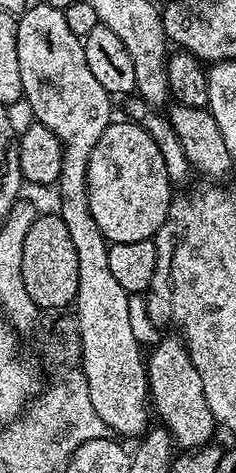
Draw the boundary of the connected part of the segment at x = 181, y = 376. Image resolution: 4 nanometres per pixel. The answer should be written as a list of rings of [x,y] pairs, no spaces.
[[[179,338],[160,339],[156,345],[147,353],[146,367],[148,369],[148,395],[151,407],[160,415],[159,423],[172,435],[175,447],[180,450],[189,448],[201,448],[204,444],[213,443],[215,432],[218,432],[218,425],[214,414],[210,414],[210,406],[206,406],[206,390],[202,390],[202,378],[190,362],[190,354],[184,347],[184,341]]]

